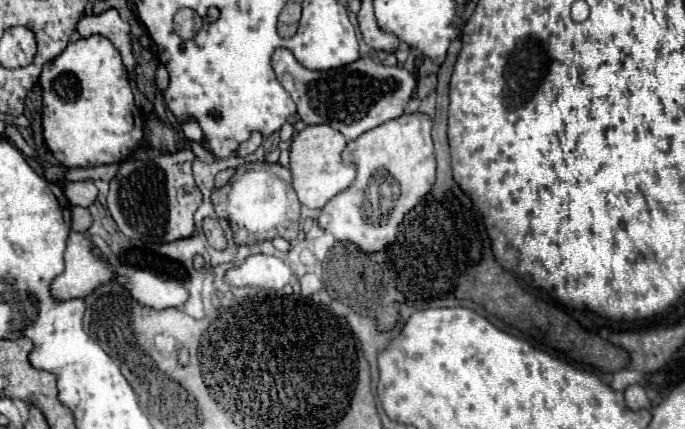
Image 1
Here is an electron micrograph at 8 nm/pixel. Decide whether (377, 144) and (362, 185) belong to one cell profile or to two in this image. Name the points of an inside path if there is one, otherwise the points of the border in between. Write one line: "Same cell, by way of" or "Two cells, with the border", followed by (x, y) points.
Same cell, by way of (365, 162)

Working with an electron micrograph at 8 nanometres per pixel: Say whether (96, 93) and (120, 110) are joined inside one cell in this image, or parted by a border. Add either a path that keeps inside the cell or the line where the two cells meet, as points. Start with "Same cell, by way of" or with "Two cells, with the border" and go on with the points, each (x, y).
Same cell, by way of (114, 93)

